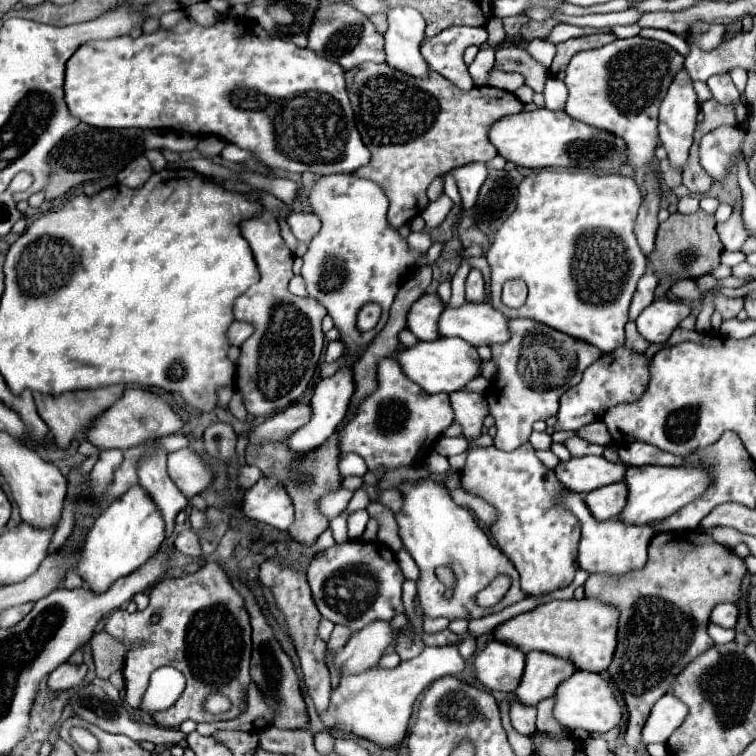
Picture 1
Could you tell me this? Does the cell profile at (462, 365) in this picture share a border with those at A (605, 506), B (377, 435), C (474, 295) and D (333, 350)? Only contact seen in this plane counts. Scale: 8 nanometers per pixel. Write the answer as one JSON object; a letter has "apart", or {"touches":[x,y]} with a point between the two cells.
{"A":"apart","B":{"touches":[415,381]},"C":"apart","D":"apart"}

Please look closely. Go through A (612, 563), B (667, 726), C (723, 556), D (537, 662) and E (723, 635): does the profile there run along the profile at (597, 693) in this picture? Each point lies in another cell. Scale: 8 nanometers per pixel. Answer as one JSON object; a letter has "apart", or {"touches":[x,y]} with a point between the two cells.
{"A":"apart","B":"apart","C":{"touches":[611,682]},"D":{"touches":[563,681]},"E":"apart"}

